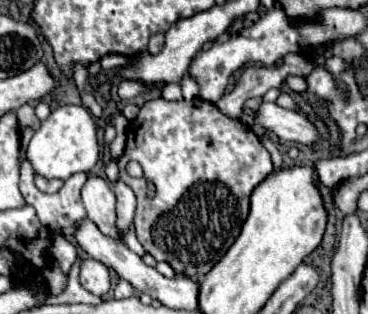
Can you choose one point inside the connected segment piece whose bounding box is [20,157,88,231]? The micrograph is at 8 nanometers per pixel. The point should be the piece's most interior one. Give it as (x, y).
(62, 209)

